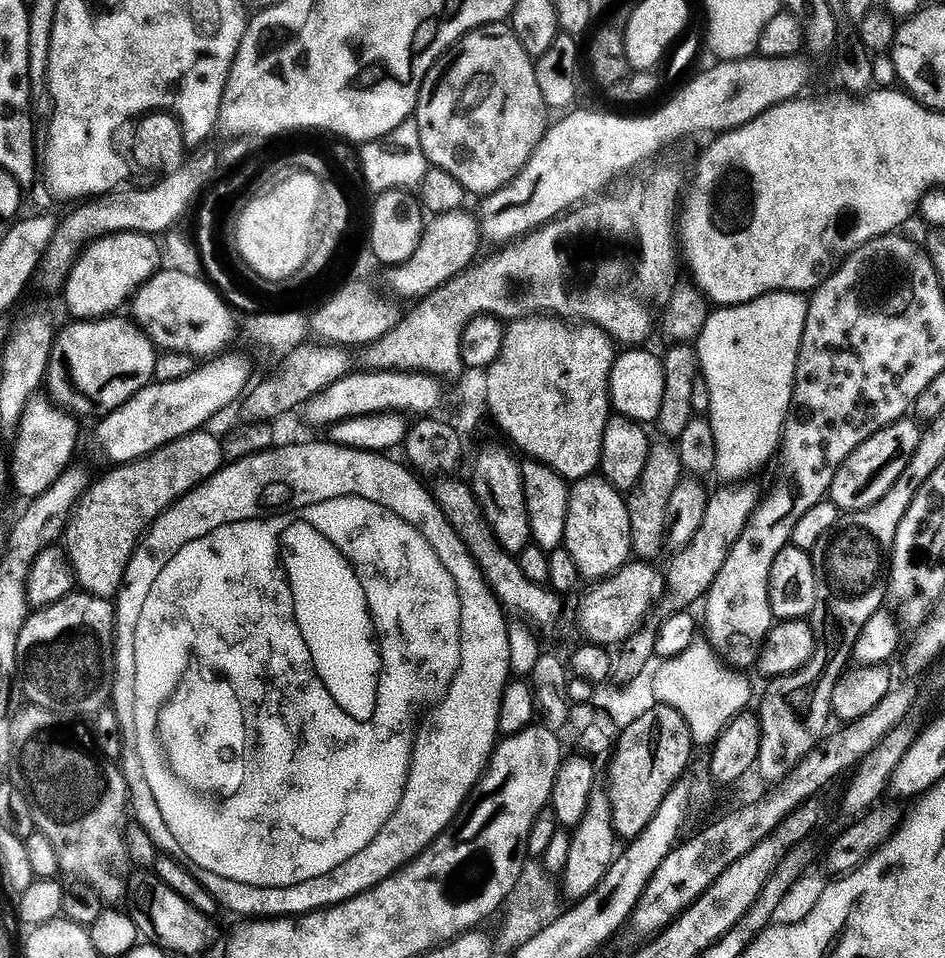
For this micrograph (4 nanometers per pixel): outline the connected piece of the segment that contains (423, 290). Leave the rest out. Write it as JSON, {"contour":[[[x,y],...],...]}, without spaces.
{"contour":[[[458,211],[435,217],[425,227],[414,256],[407,263],[384,272],[386,284],[394,295],[421,300],[473,265],[480,249],[475,245],[473,231],[464,215],[463,211]]]}

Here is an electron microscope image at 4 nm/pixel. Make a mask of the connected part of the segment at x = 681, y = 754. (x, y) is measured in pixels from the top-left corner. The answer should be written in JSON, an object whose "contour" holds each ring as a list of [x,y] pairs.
{"contour":[[[657,706],[644,714],[642,718],[634,722],[628,729],[619,733],[620,745],[616,753],[611,753],[612,765],[608,768],[608,804],[610,819],[612,821],[613,833],[621,841],[631,842],[636,840],[650,823],[659,804],[663,802],[669,789],[685,774],[684,767],[688,764],[688,747],[693,747],[692,737],[689,735],[688,727],[683,717],[670,707]]]}

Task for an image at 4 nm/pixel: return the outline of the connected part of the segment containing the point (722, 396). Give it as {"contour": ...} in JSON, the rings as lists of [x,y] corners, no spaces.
{"contour":[[[772,292],[769,296],[759,296],[757,300],[751,300],[745,304],[732,307],[717,307],[716,313],[704,324],[700,332],[700,344],[698,343],[699,371],[709,388],[709,408],[706,413],[707,423],[712,425],[714,434],[714,446],[717,448],[716,469],[717,473],[725,476],[728,482],[740,482],[751,477],[751,472],[759,470],[763,464],[772,460],[781,451],[781,436],[784,424],[790,419],[793,411],[793,396],[795,394],[796,367],[798,366],[799,348],[802,346],[802,338],[806,330],[806,318],[808,317],[808,300],[798,292]]]}

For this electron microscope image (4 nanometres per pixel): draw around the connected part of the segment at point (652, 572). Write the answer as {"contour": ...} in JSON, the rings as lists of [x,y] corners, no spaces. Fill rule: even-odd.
{"contour":[[[632,562],[621,568],[615,575],[608,577],[603,582],[597,583],[596,588],[580,604],[580,628],[584,631],[584,640],[597,646],[613,646],[612,644],[623,645],[632,639],[637,632],[641,631],[644,619],[648,611],[666,596],[666,576],[663,571],[651,568],[648,562]]]}

